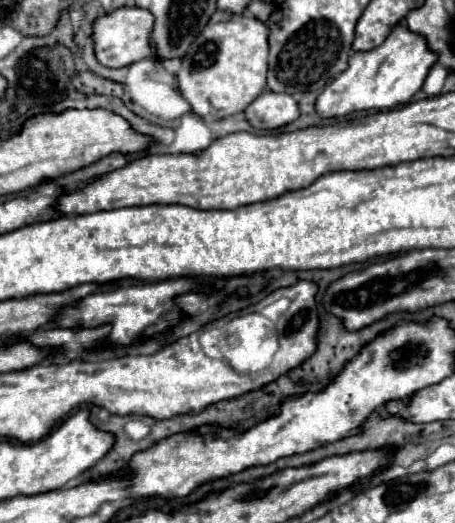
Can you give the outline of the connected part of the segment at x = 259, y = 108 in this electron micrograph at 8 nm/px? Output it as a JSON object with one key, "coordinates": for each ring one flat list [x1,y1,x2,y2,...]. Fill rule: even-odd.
{"coordinates":[[264,91,244,109,244,115,256,129,278,129,298,119,300,111,292,95]]}

